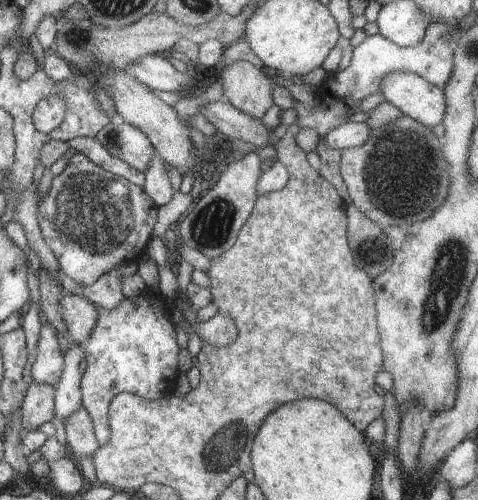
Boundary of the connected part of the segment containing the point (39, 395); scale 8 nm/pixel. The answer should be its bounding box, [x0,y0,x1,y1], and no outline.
[20,380,55,431]

